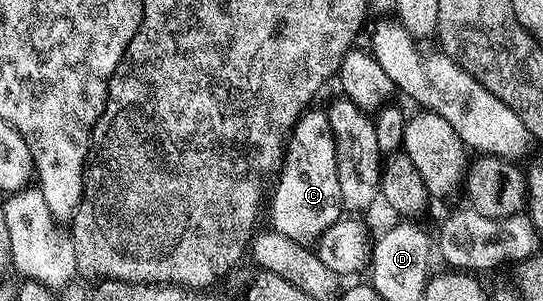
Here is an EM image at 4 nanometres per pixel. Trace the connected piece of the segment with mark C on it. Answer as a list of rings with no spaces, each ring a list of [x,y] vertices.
[[[311,108],[306,111],[296,122],[294,130],[289,135],[289,141],[285,146],[285,153],[278,171],[279,183],[275,186],[275,195],[270,195],[271,222],[270,225],[281,236],[289,236],[302,246],[311,246],[319,241],[322,234],[329,229],[341,217],[341,188],[337,184],[337,168],[335,167],[335,137],[329,128],[326,109],[315,110]]]

